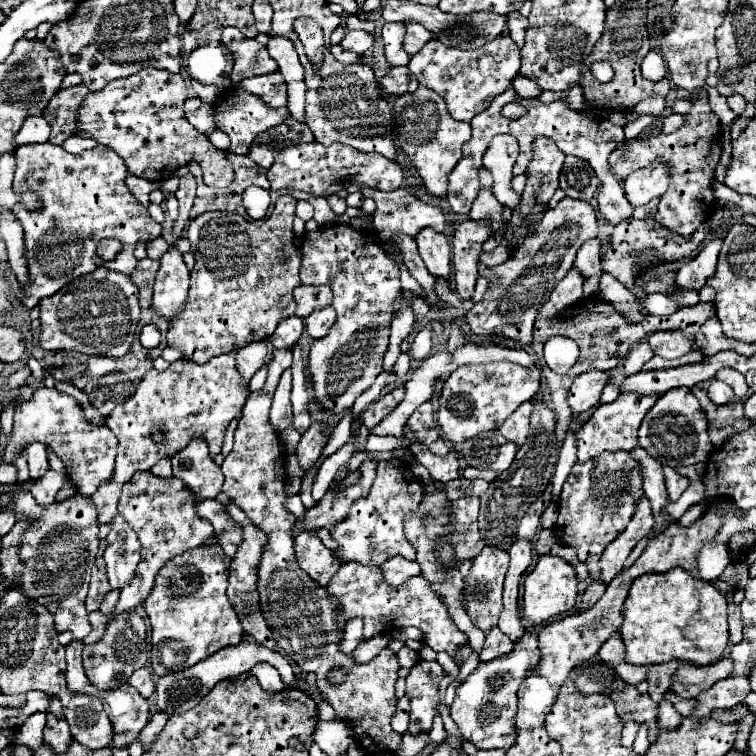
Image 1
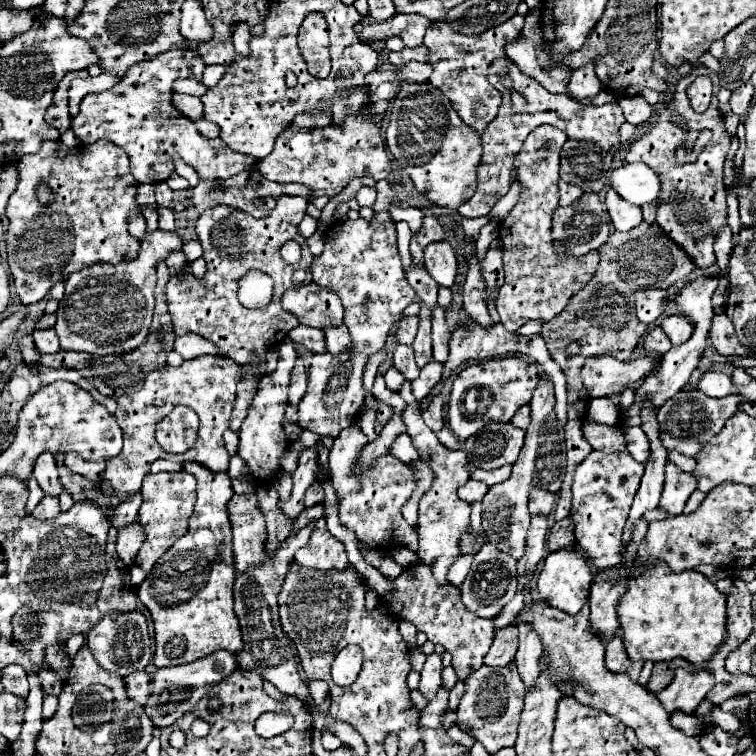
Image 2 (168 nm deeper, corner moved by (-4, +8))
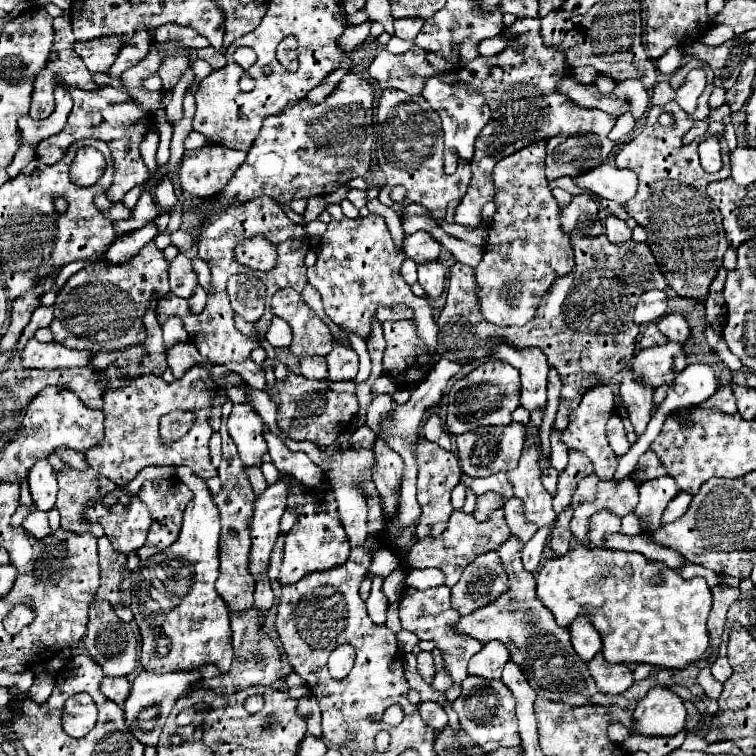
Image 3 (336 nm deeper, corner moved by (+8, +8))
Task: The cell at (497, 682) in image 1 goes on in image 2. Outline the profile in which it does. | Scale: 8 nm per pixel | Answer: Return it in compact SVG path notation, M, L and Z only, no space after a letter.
M512 661L512 665L504 665L500 669L482 665L464 683L466 683L466 691L464 691L458 711L456 711L456 715L458 715L456 725L470 727L470 735L476 741L480 741L490 755L498 753L502 747L514 747L520 711L524 705L524 691L526 691L526 687L518 675L516 663Z

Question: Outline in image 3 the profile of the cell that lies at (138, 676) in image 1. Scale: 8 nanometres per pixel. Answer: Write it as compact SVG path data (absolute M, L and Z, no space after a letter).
M104 677L100 681L100 691L116 705L124 705L130 693L130 681L126 677Z

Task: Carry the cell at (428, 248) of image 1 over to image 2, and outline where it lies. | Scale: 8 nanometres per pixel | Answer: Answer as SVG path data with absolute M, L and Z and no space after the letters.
M436 241L424 249L424 255L426 255L426 261L424 261L426 271L430 273L430 277L438 285L452 287L456 279L456 269L458 269L454 247L448 241Z

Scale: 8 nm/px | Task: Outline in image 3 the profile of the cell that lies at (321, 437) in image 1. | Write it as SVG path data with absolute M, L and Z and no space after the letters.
M282 479L274 485L268 485L268 489L254 503L254 515L248 521L252 539L248 567L254 581L260 581L260 577L268 571L270 553L280 533L280 517L286 511L286 497L288 479Z

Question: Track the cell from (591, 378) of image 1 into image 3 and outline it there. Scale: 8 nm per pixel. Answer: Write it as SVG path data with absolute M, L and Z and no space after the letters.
M668 341L662 347L642 349L632 359L632 371L642 377L646 385L658 387L676 379L676 375L688 365L682 343Z

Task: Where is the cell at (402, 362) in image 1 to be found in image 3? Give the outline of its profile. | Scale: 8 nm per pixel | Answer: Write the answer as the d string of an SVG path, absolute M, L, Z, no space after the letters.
M424 437L420 439L420 443L416 447L416 459L418 459L418 503L422 507L420 525L418 525L416 535L418 535L418 539L438 537L444 531L448 517L454 511L450 505L450 493L460 483L462 469L460 469L458 459L452 451L444 451L442 447L426 441Z

